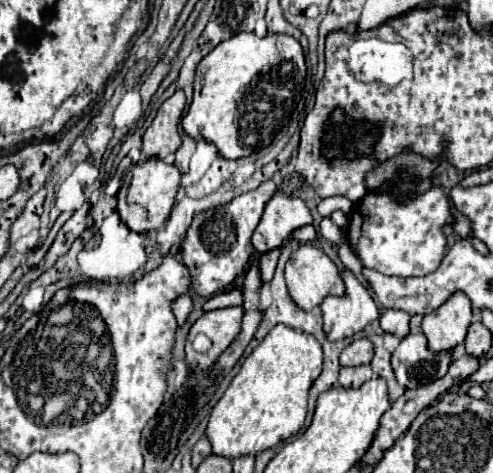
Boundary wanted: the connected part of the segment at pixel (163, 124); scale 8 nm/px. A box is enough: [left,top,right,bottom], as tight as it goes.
[142,90,186,160]

